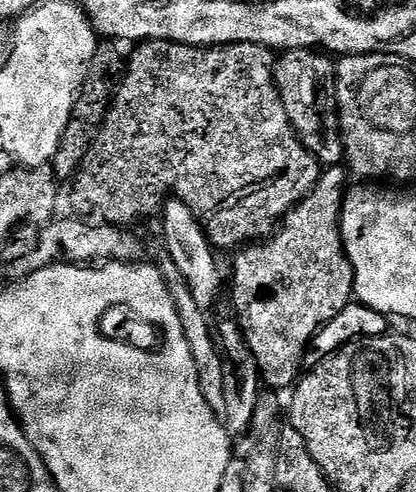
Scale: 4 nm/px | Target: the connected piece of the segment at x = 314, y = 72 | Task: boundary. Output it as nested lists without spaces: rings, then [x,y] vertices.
[[[317,50],[284,51],[276,59],[273,72],[273,81],[281,94],[285,114],[291,120],[297,137],[325,168],[345,162],[345,143],[341,131],[336,125],[329,126],[329,121],[332,118],[334,121],[339,110],[337,79],[334,59]]]

